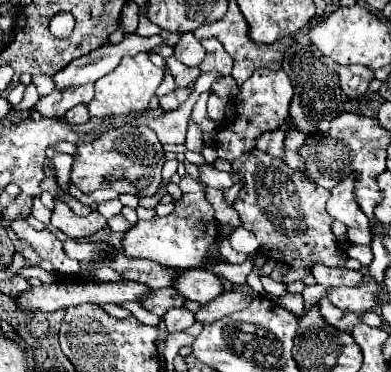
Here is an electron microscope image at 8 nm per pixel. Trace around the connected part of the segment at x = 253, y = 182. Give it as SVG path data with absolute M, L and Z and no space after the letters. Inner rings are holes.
M259 149L243 155L243 159L235 159L231 167L243 183L233 209L239 213L241 225L259 239L261 255L281 261L287 267L311 267L315 261L329 267L343 267L347 255L337 249L337 239L331 231L333 219L325 211L327 189L309 183L299 171Z

